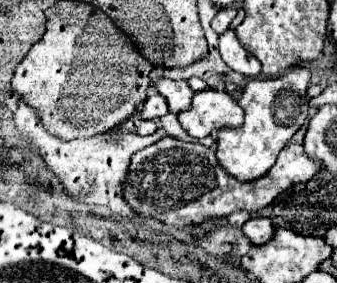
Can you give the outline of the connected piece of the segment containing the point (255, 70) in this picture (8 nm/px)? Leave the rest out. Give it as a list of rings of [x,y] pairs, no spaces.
[[[227,28],[219,36],[219,52],[231,70],[235,70],[247,78],[257,78],[261,74],[261,62],[243,48],[243,44],[239,42],[233,28]]]

